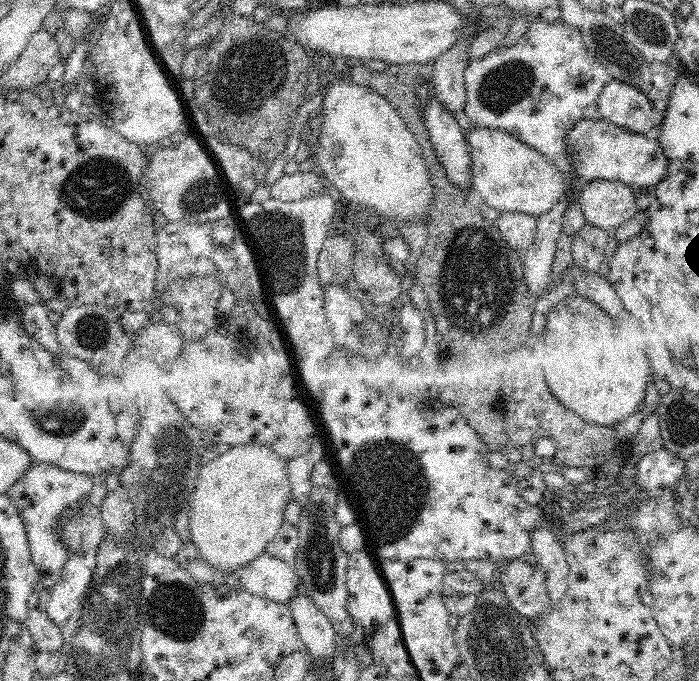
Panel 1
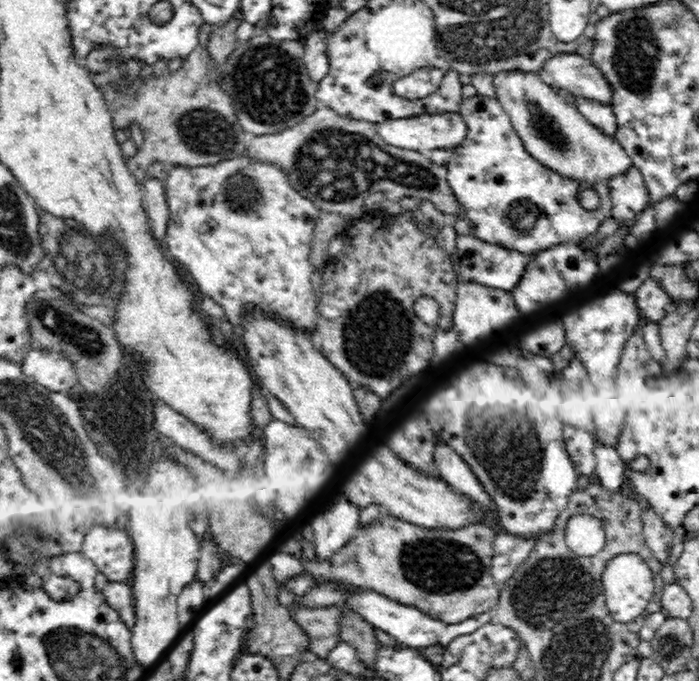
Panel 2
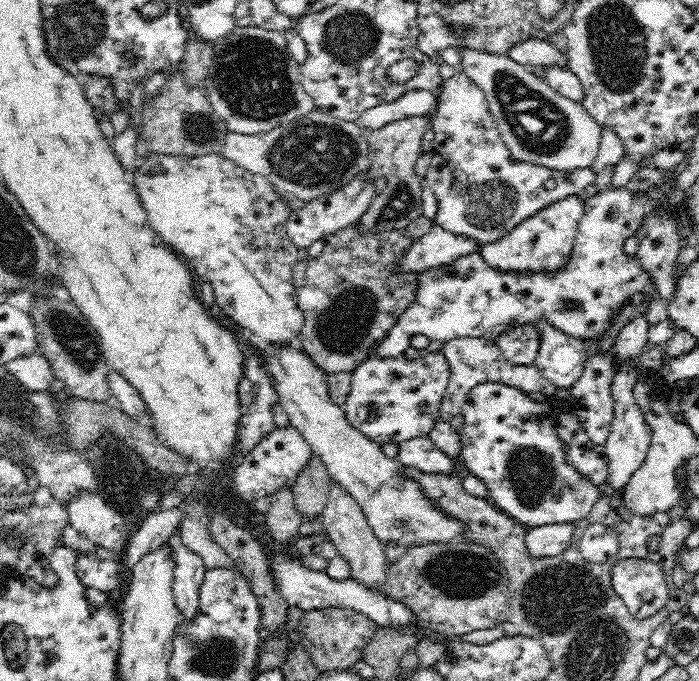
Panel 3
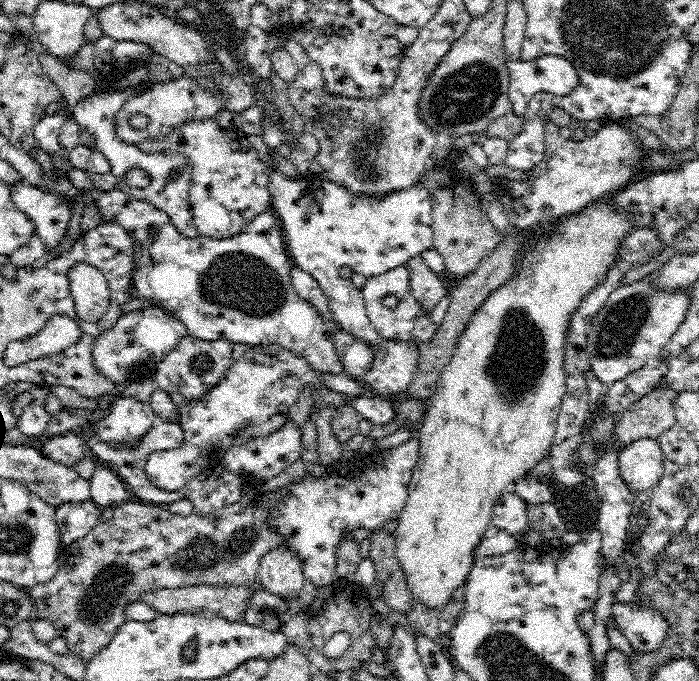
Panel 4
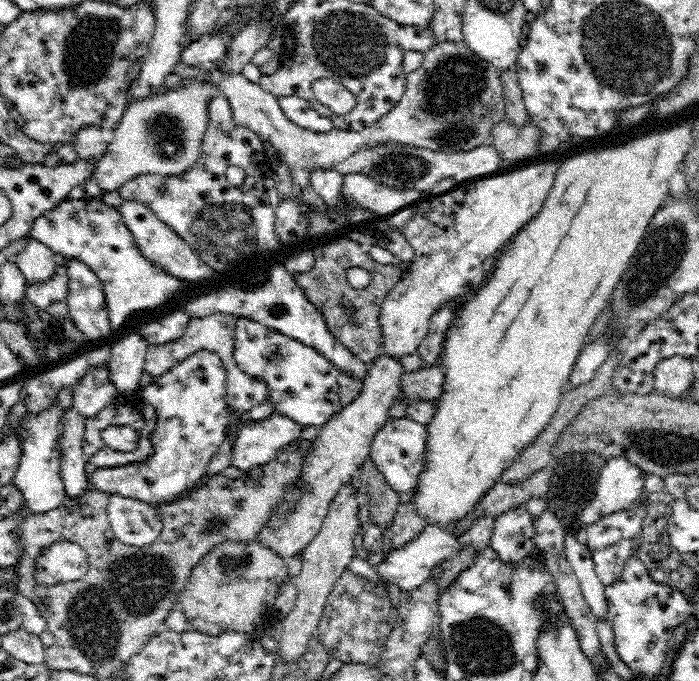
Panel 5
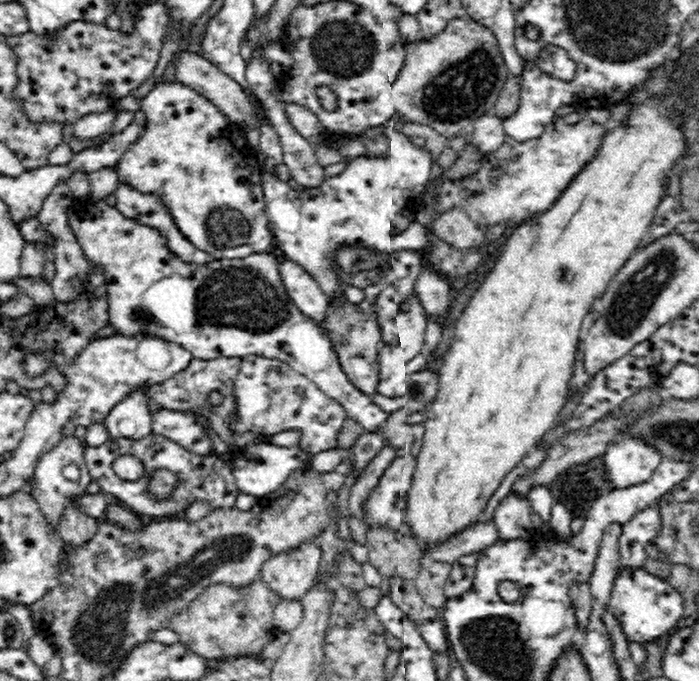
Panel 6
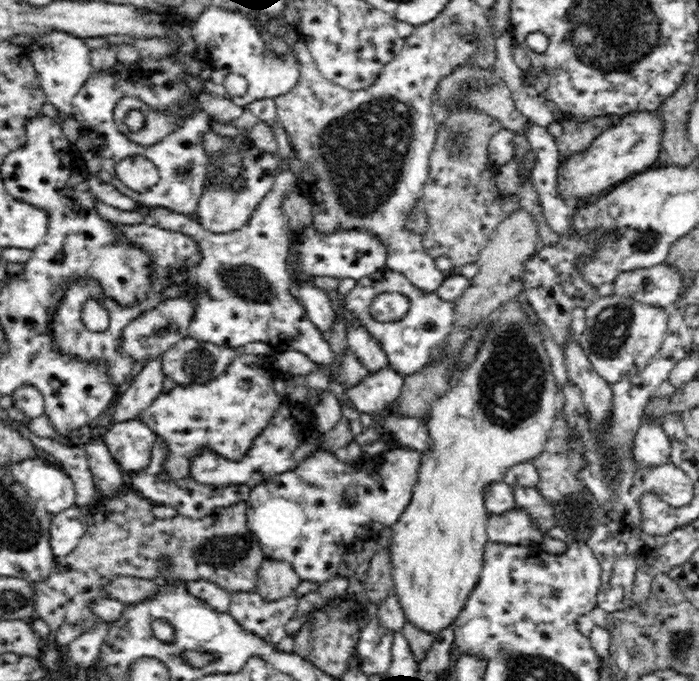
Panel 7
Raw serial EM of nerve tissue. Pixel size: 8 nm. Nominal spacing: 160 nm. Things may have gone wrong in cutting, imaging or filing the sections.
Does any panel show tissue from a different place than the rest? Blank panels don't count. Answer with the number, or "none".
1

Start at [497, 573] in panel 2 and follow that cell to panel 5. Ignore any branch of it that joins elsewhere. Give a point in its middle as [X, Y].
[136, 523]

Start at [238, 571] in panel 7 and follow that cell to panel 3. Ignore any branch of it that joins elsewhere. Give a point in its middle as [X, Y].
[593, 645]

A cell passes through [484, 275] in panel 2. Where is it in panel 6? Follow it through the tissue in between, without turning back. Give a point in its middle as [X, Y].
[310, 301]

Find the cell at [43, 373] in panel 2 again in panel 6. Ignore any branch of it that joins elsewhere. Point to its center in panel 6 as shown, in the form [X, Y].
[684, 382]

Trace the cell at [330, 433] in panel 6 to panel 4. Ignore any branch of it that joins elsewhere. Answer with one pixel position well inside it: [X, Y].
[252, 401]

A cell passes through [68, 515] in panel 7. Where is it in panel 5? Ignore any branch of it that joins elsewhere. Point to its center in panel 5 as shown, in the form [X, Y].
[75, 478]

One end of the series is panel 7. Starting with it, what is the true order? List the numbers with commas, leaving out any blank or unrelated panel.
7, 4, 6, 5, 3, 2

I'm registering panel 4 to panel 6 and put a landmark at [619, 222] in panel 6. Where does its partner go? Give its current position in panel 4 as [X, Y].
[620, 238]

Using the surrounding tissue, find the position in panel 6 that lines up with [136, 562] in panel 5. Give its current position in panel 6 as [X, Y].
[142, 590]

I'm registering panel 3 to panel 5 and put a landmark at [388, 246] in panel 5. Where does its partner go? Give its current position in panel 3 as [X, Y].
[306, 256]

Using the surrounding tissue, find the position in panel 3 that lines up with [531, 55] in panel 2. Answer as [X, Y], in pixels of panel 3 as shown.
[515, 44]

